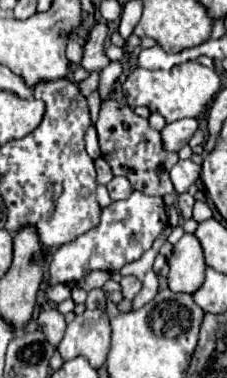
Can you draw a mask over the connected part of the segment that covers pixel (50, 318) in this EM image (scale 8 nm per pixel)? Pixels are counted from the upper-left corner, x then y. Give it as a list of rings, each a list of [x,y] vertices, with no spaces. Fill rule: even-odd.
[[[55,308],[43,310],[43,312],[39,314],[37,322],[39,322],[39,330],[45,332],[47,340],[49,340],[53,346],[57,346],[57,344],[63,340],[65,326],[67,326],[67,324],[65,324],[65,318],[63,318],[61,312],[57,312]]]

